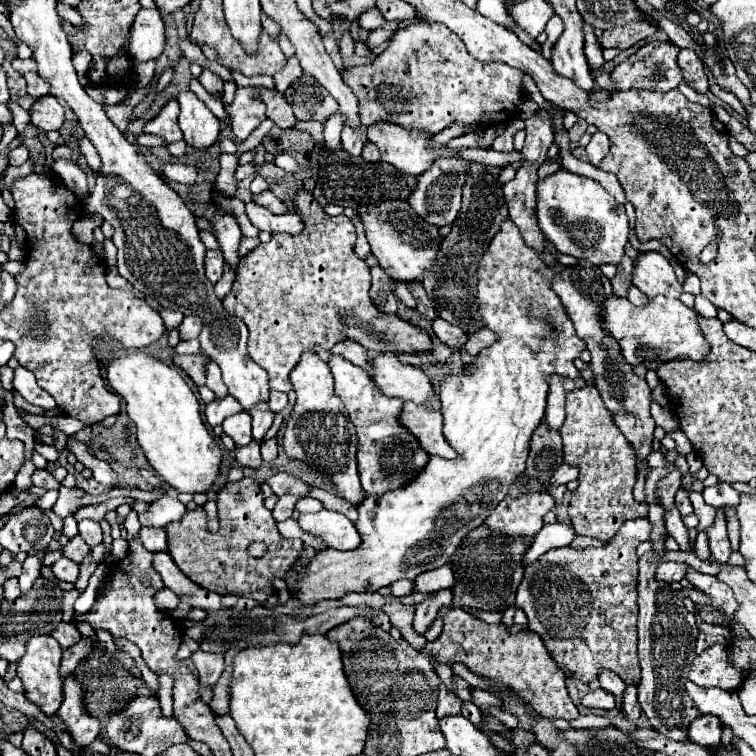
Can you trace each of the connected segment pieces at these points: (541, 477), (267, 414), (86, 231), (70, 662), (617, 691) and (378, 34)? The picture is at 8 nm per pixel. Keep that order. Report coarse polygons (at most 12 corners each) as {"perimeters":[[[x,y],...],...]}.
{"perimeters":[[[541,423],[527,457],[527,475],[561,503],[567,487],[549,485],[563,463],[561,435]],[[267,405],[249,409],[253,417],[253,439],[263,441],[273,423]],[[99,215],[79,219],[73,225],[77,241],[91,245],[93,229],[101,227]],[[81,639],[63,651],[61,679],[91,653],[91,641]],[[601,669],[599,683],[605,691],[615,695],[621,711],[621,695],[625,681],[617,673]],[[387,23],[387,29],[371,31],[367,47],[375,49],[389,39],[397,23]]]}

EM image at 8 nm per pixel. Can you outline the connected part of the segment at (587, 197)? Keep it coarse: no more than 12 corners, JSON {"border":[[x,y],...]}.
{"border":[[565,169],[537,183],[557,251],[619,265],[625,207]]}

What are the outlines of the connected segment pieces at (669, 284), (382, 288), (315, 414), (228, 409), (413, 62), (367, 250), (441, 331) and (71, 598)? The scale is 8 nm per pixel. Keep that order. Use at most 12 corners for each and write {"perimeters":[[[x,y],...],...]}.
{"perimeters":[[[655,251],[635,261],[633,283],[653,299],[677,299],[681,281]],[[371,267],[371,301],[381,313],[397,313],[393,279]],[[315,353],[291,373],[283,447],[361,505],[357,433]],[[231,395],[215,399],[205,407],[211,427],[243,411]],[[415,21],[345,69],[361,123],[509,125],[523,71]],[[353,219],[357,231],[355,255],[367,259],[371,255],[371,247],[363,233],[363,223]],[[435,317],[433,333],[441,343],[461,345],[467,333],[461,327]],[[77,589],[63,595],[63,621],[73,621]]]}

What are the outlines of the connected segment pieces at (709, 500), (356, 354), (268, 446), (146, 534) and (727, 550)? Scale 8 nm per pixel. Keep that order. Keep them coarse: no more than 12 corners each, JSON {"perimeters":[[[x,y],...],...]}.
{"perimeters":[[[729,483],[703,489],[711,507],[731,507],[739,503],[739,493]],[[339,341],[331,353],[347,361],[369,367],[367,353],[355,341]],[[277,441],[261,443],[263,463],[277,459]],[[141,527],[139,537],[153,553],[167,551],[165,529]],[[725,511],[705,529],[711,555],[725,563],[731,555]]]}

